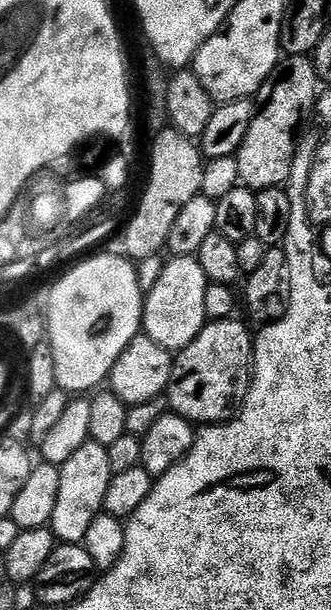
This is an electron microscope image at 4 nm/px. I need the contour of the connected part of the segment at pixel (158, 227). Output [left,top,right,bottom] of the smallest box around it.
[121,129,204,261]

